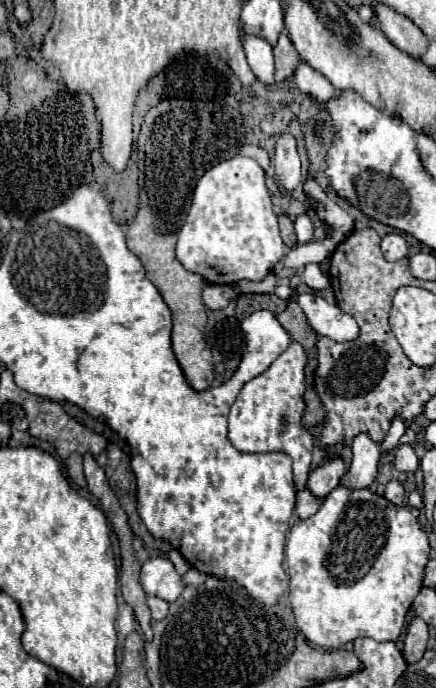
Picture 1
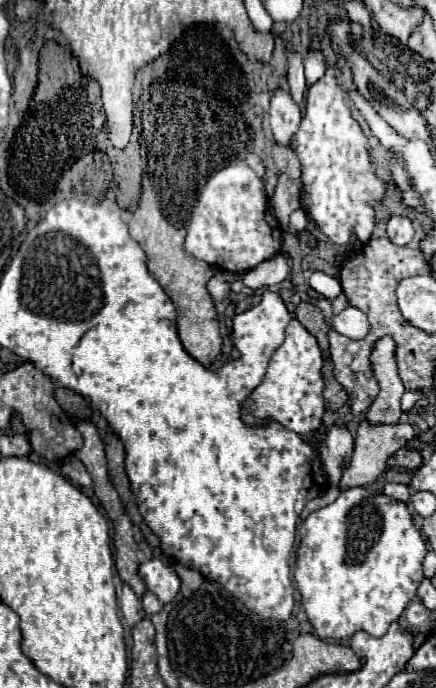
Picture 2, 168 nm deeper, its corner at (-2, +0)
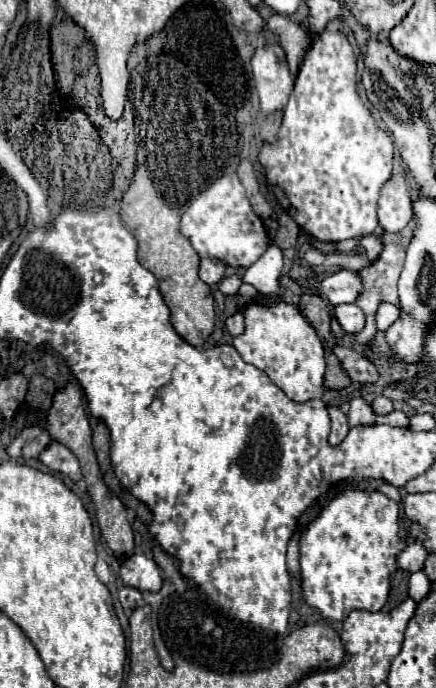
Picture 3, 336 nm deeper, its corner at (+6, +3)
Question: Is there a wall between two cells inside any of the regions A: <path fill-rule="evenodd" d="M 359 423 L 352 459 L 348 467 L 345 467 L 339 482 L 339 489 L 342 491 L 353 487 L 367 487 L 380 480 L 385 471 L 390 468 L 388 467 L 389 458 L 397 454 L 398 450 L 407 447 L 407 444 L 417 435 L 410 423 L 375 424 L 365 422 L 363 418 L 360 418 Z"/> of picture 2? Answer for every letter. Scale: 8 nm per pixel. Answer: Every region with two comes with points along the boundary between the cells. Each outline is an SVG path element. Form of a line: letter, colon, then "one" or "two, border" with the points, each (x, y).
A: one

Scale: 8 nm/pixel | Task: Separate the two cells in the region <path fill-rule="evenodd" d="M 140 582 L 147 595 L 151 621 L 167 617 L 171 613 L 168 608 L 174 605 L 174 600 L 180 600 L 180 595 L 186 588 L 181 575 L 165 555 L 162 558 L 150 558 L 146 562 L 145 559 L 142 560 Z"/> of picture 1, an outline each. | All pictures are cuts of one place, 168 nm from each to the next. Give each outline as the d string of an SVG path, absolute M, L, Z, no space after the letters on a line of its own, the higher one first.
M165 555L162 558L150 558L146 562L142 560L140 582L146 595L162 598L170 605L174 605L174 600L180 600L186 588L181 575Z
M147 595L147 603L151 613L151 621L163 620L164 617L167 617L171 613L171 605L169 602L158 598L157 596Z

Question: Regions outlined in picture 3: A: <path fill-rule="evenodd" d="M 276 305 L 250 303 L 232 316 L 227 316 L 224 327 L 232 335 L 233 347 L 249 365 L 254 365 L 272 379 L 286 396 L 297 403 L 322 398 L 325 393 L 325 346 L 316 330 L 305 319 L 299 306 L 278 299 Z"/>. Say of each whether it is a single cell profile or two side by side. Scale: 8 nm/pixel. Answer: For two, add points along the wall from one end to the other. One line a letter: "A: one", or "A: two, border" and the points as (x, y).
A: two, border (240, 310), (243, 315), (243, 331), (233, 337)

